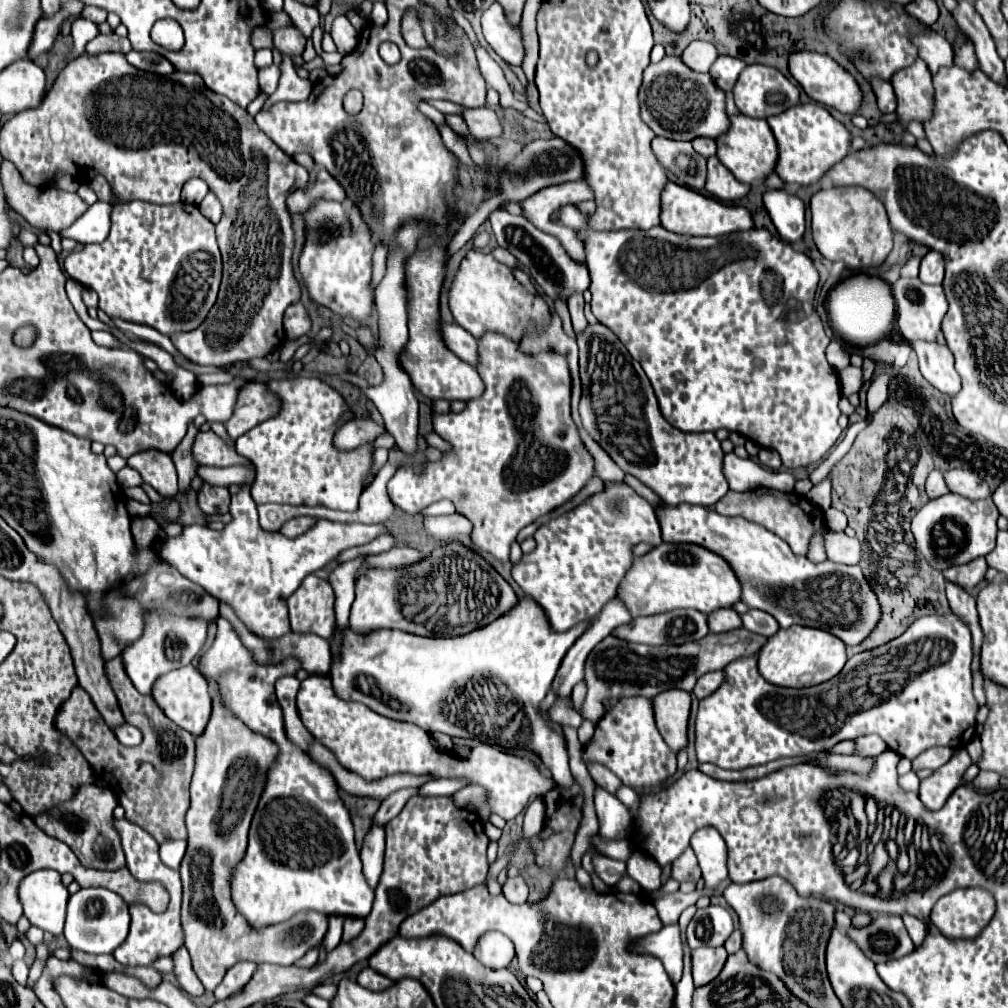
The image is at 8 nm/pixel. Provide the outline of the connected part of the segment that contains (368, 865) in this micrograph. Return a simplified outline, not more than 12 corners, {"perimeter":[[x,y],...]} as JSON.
{"perimeter":[[372,827],[362,845],[364,877],[378,887],[384,867],[384,829]]}

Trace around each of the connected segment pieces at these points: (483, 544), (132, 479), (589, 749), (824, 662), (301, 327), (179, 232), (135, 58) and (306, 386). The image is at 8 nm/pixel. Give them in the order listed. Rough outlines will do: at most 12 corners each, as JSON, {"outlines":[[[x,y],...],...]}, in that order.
{"outlines":[[[478,339],[484,395],[432,413],[452,449],[388,497],[438,499],[508,563],[596,477],[562,353]],[[132,467],[120,469],[118,483],[122,487],[142,485],[140,475]],[[622,697],[582,749],[638,793],[664,789],[676,755],[652,699]],[[792,625],[758,651],[766,681],[820,685],[846,647],[832,633]],[[302,303],[286,309],[284,329],[290,339],[310,329],[310,317]],[[130,201],[64,259],[108,317],[202,325],[222,259],[198,207]],[[130,51],[128,63],[142,71],[168,75],[174,71],[168,59],[156,53]],[[318,377],[268,381],[278,413],[236,451],[252,499],[356,511],[374,443],[334,447],[352,413]]]}

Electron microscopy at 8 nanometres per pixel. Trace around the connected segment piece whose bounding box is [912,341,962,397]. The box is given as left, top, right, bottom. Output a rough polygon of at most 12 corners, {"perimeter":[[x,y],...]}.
{"perimeter":[[912,343],[920,371],[946,395],[962,389],[948,347]]}

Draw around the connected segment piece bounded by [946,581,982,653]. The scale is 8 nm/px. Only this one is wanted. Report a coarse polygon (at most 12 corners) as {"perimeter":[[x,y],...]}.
{"perimeter":[[946,583],[950,609],[972,627],[974,653],[982,645],[976,597],[958,583]]}

